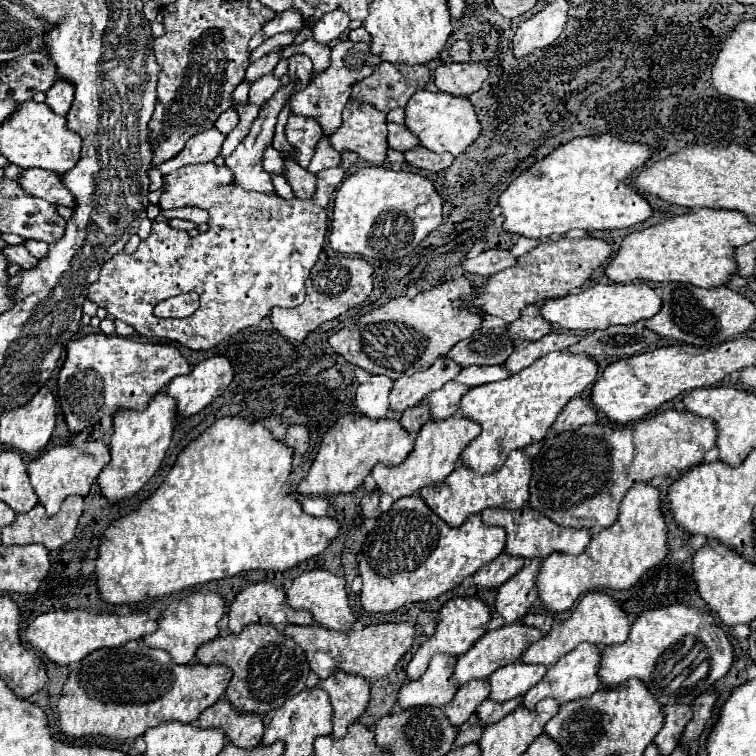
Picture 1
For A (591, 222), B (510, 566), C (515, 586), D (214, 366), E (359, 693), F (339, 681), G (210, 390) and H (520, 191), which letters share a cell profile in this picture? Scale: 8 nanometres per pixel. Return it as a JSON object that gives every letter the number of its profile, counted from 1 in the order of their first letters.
{"A":1,"B":2,"C":3,"D":4,"E":5,"F":5,"G":4,"H":1}

